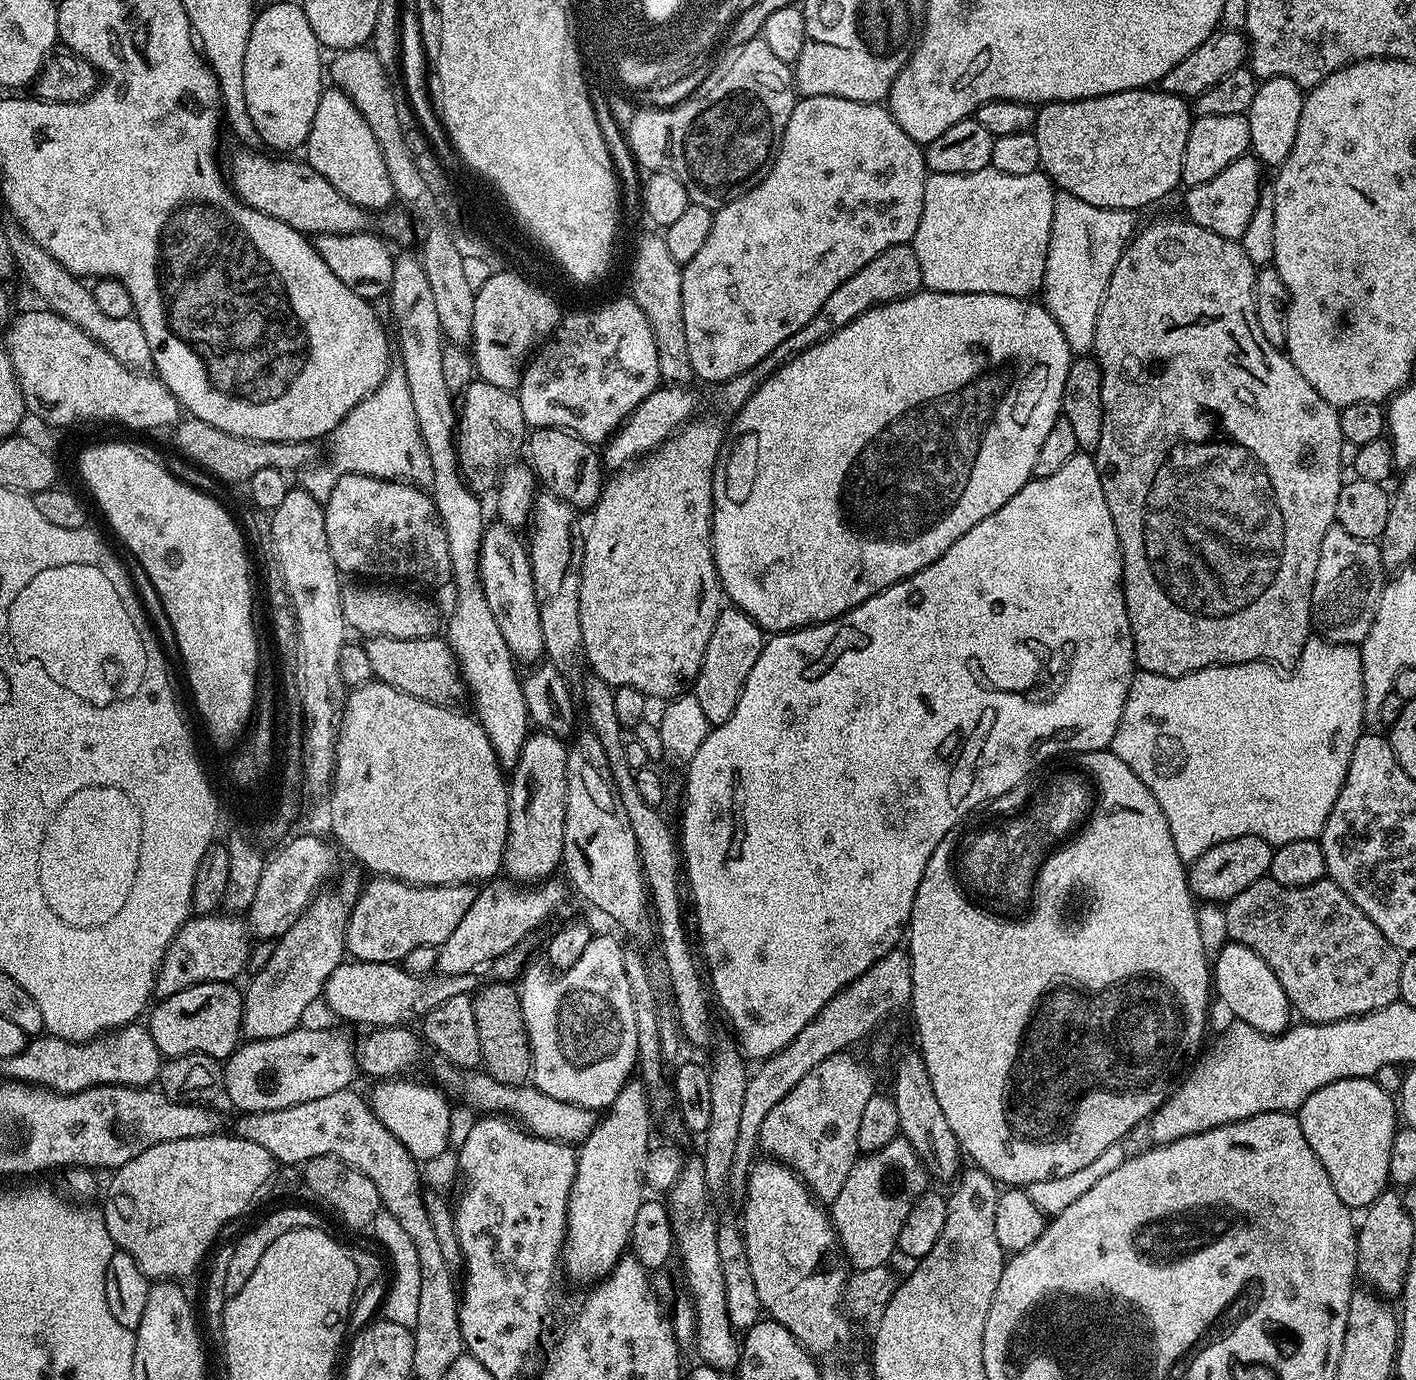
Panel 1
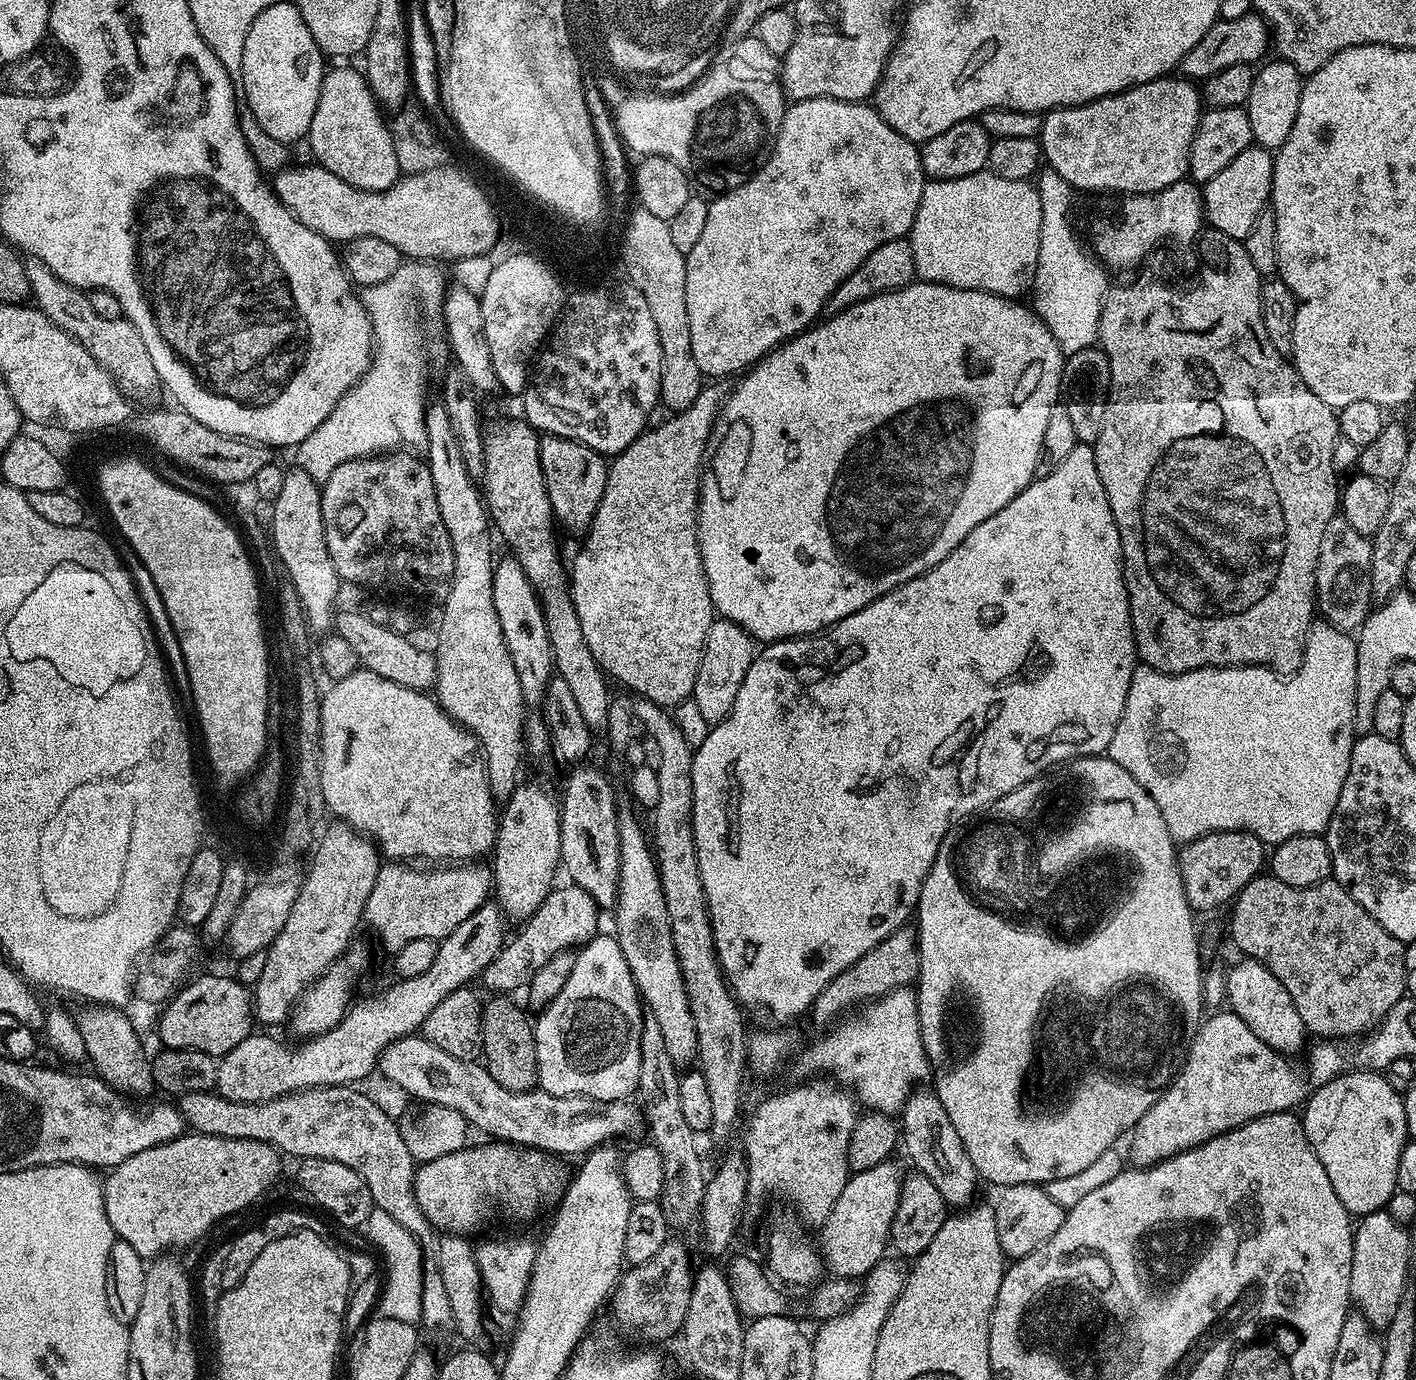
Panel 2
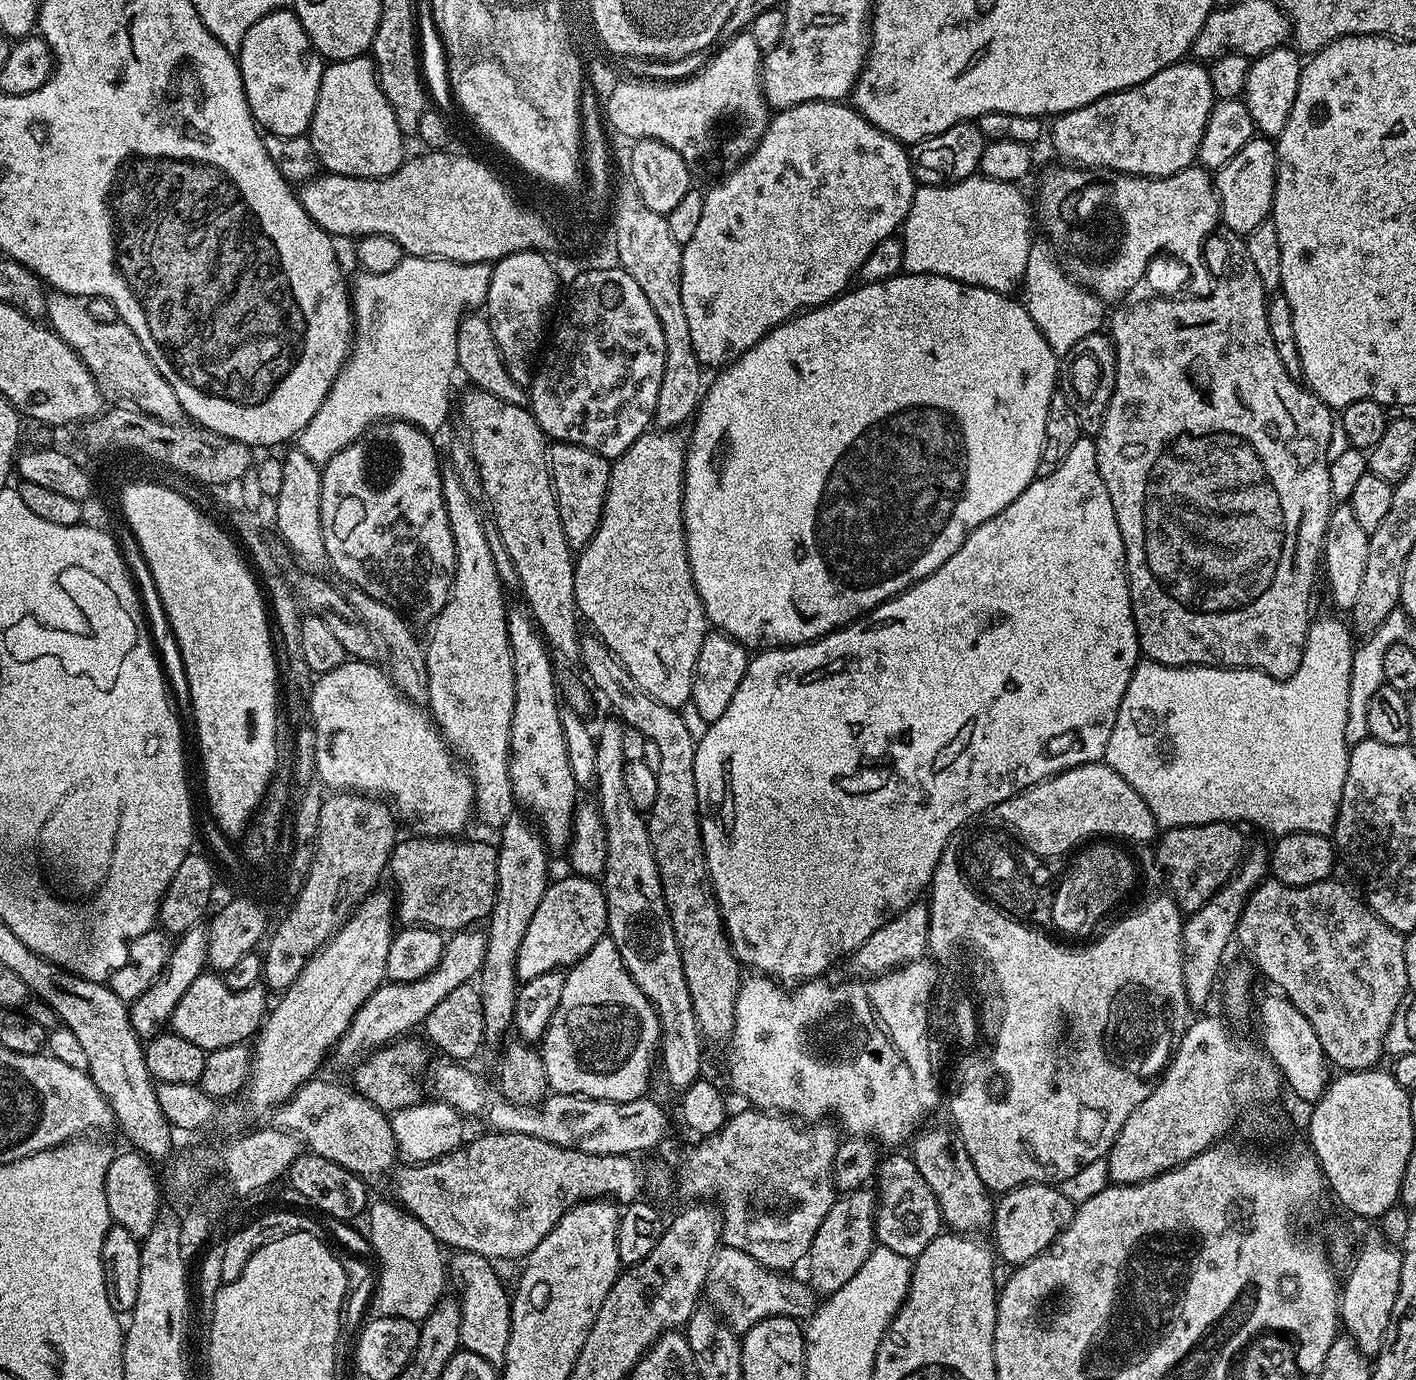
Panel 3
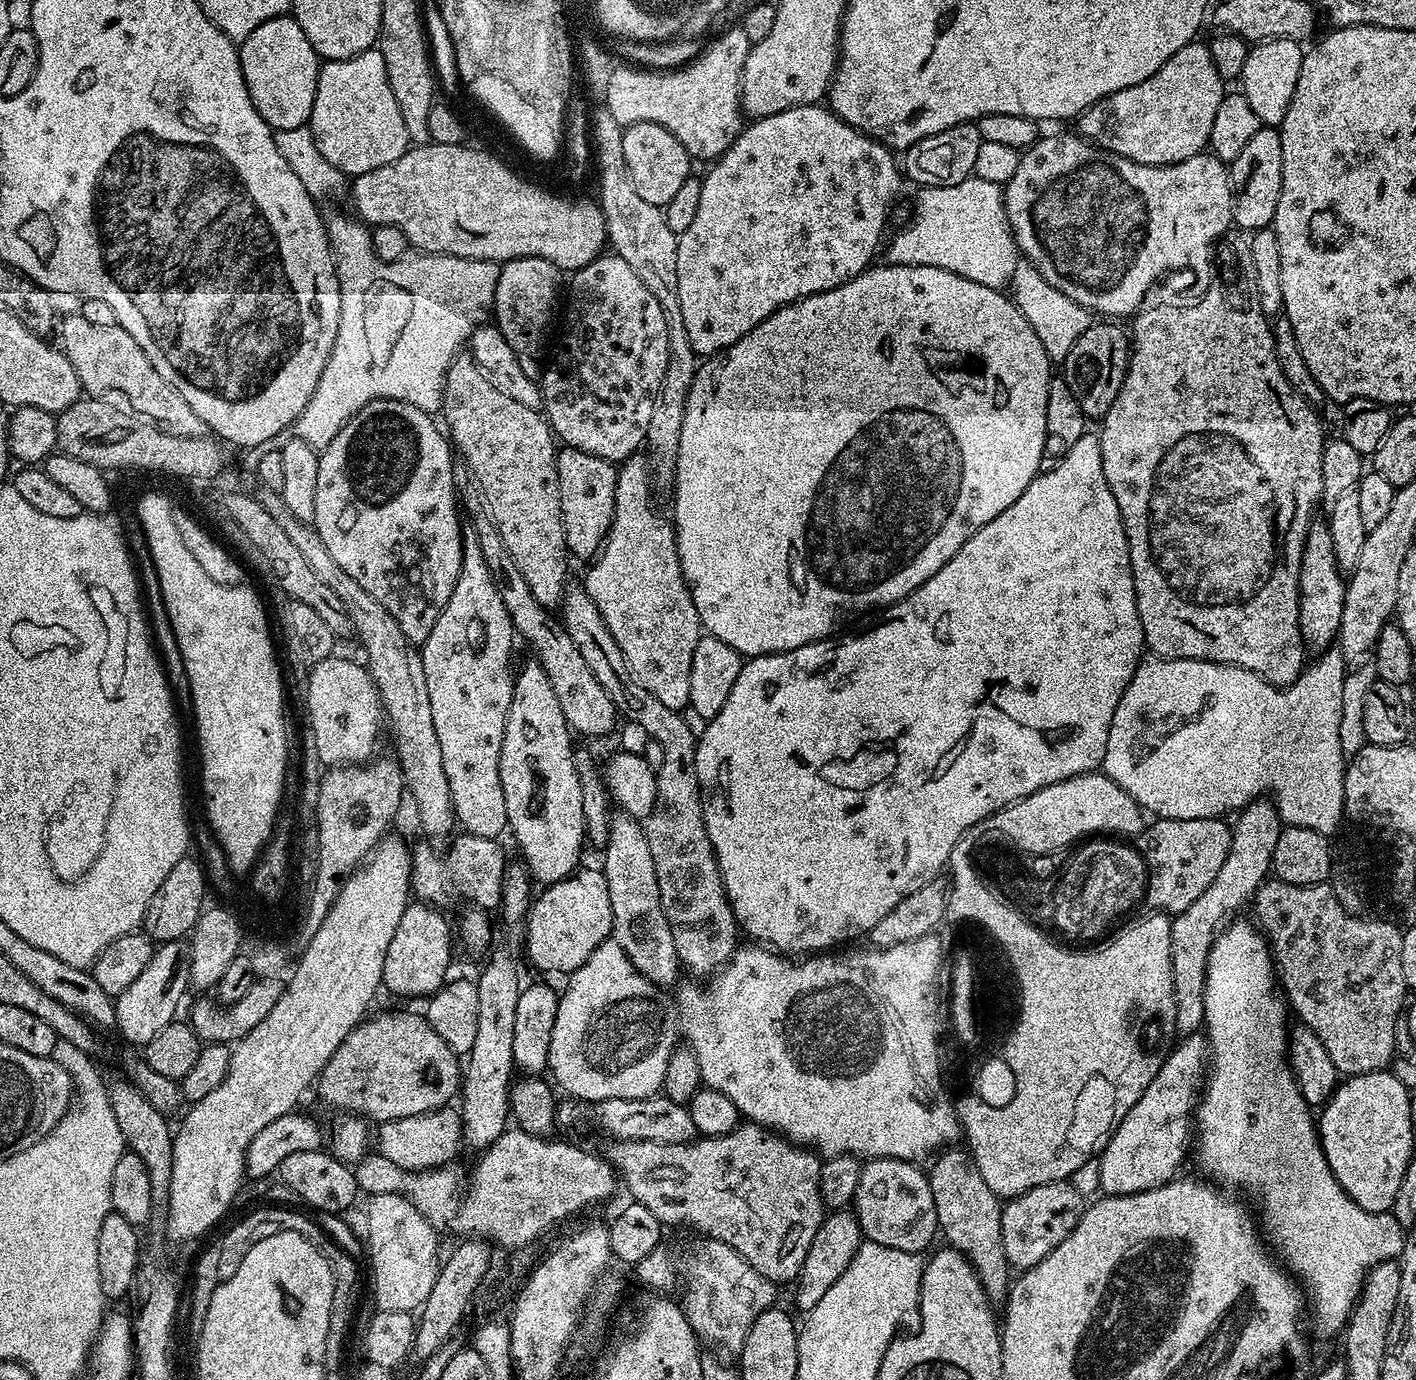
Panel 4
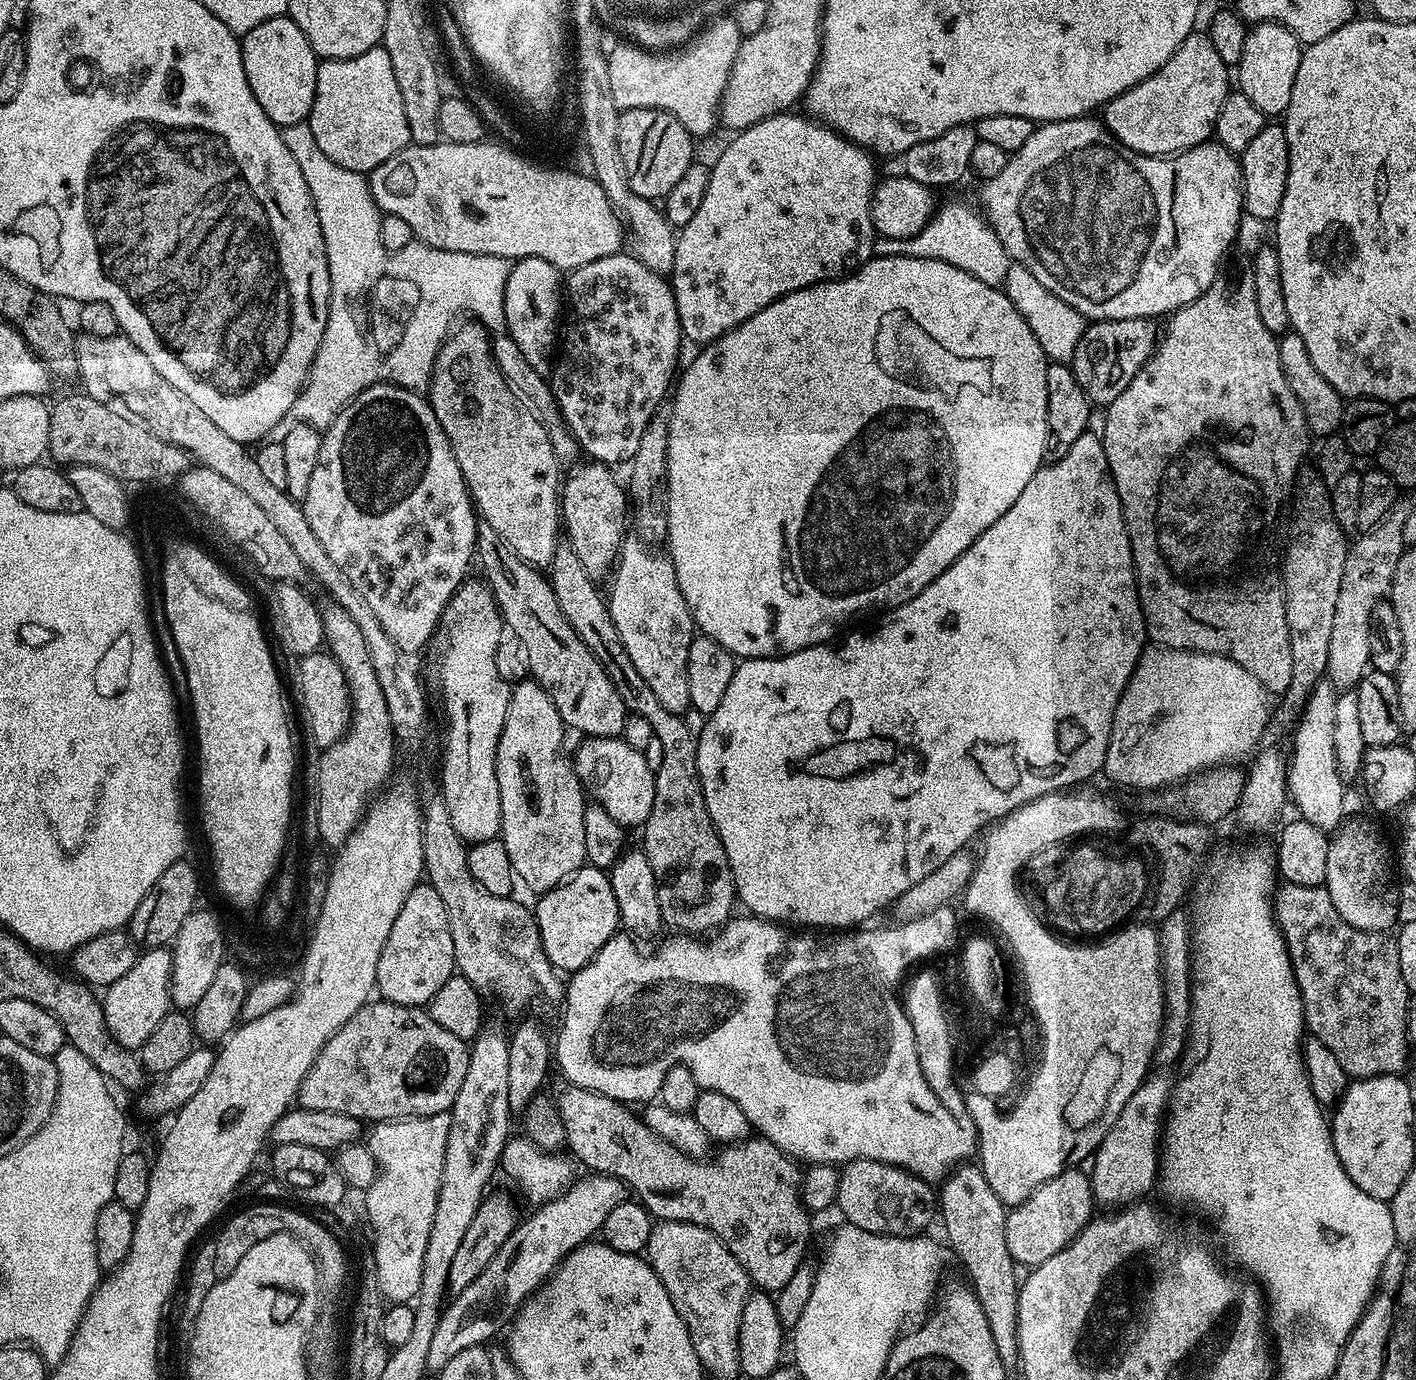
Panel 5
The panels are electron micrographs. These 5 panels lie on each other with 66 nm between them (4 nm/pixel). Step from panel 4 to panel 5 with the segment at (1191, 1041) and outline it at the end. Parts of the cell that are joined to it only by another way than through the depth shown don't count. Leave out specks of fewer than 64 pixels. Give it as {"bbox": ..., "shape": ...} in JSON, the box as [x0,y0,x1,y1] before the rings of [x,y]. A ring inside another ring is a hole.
{"bbox":[1092,1075,1173,1210],"shape":[[[1149,1075],[1144,1083],[1130,1094],[1130,1102],[1122,1106],[1122,1114],[1110,1126],[1106,1138],[1094,1153],[1092,1181],[1092,1199],[1097,1205],[1105,1204],[1105,1209],[1119,1210],[1143,1201],[1148,1191],[1158,1184],[1160,1167],[1159,1147],[1162,1143],[1162,1121],[1170,1103],[1173,1081],[1164,1076]]]}

